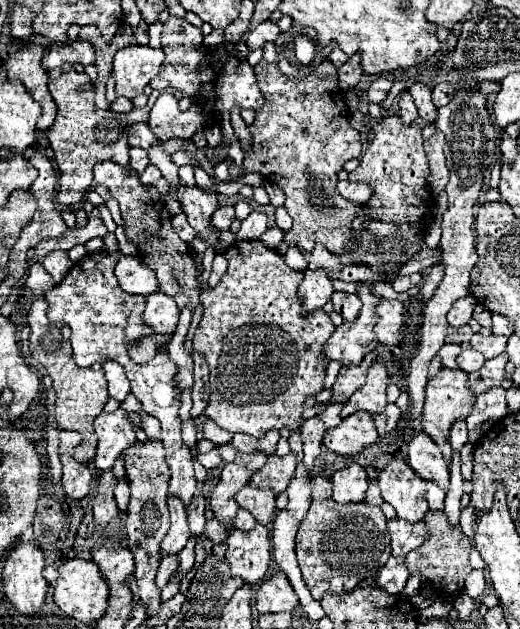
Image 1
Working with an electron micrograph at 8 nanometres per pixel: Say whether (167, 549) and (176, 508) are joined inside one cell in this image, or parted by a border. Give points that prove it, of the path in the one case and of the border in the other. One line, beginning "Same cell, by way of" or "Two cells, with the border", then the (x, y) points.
Same cell, by way of (169, 541)

